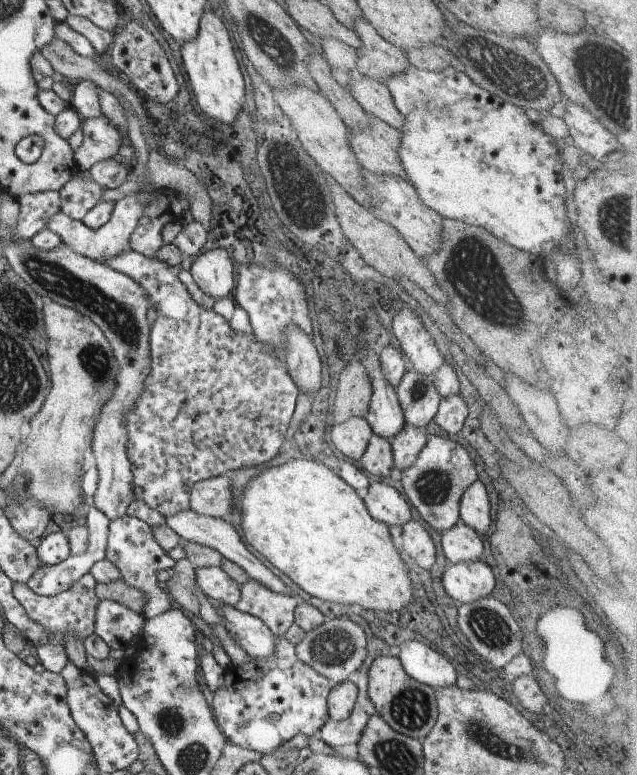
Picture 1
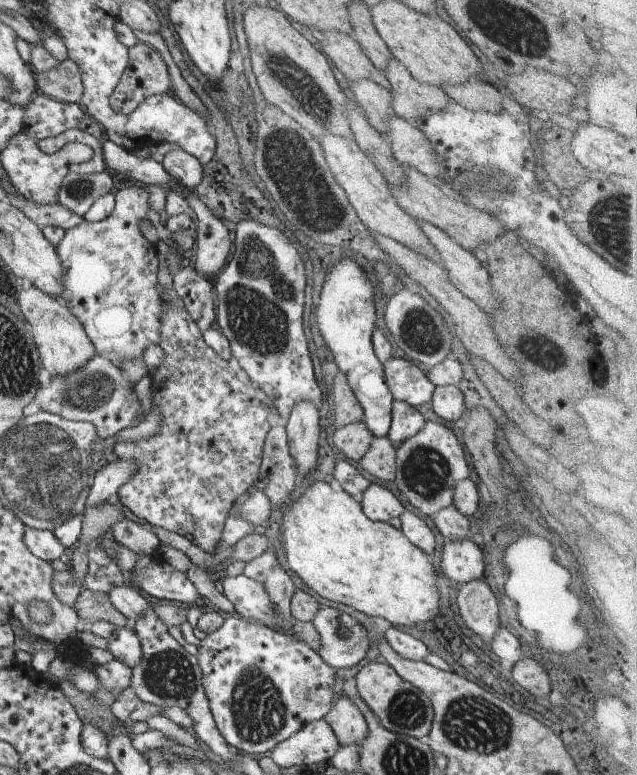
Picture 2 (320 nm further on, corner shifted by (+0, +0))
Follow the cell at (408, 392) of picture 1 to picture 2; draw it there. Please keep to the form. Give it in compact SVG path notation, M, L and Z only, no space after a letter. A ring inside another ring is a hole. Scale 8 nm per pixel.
M390 357L382 366L386 384L396 400L416 408L433 400L435 386L417 363Z

